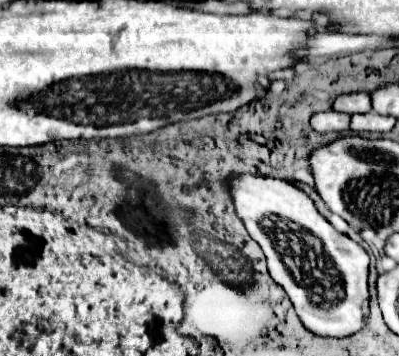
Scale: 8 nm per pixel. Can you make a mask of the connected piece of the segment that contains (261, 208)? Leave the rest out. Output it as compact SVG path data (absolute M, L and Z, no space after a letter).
M239 175L229 181L231 195L235 199L237 215L243 219L249 235L261 245L267 267L275 283L279 283L289 295L297 317L303 327L319 337L349 337L367 325L369 317L369 255L353 245L349 237L339 233L313 205L313 201L293 183L273 177L259 175Z

